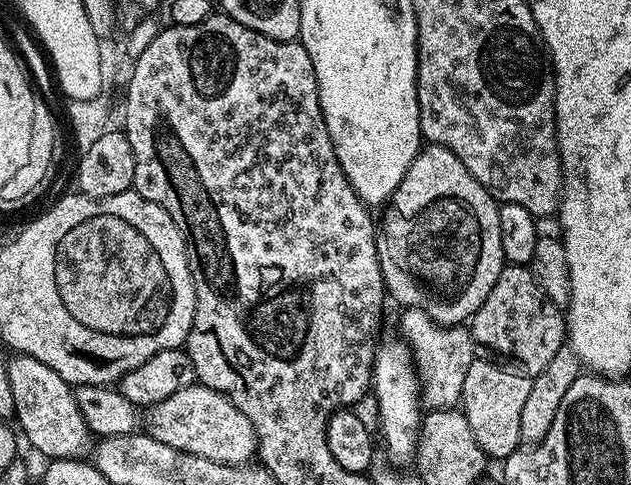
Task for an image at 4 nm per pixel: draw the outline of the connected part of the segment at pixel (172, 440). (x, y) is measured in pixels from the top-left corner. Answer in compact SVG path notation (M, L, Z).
M195 383L184 387L184 391L176 391L176 395L164 399L164 403L149 406L145 413L145 432L152 439L160 439L160 443L168 443L168 447L176 447L176 451L188 451L188 455L225 465L249 465L255 460L256 431L252 423L248 423L248 415L237 409L223 393Z

